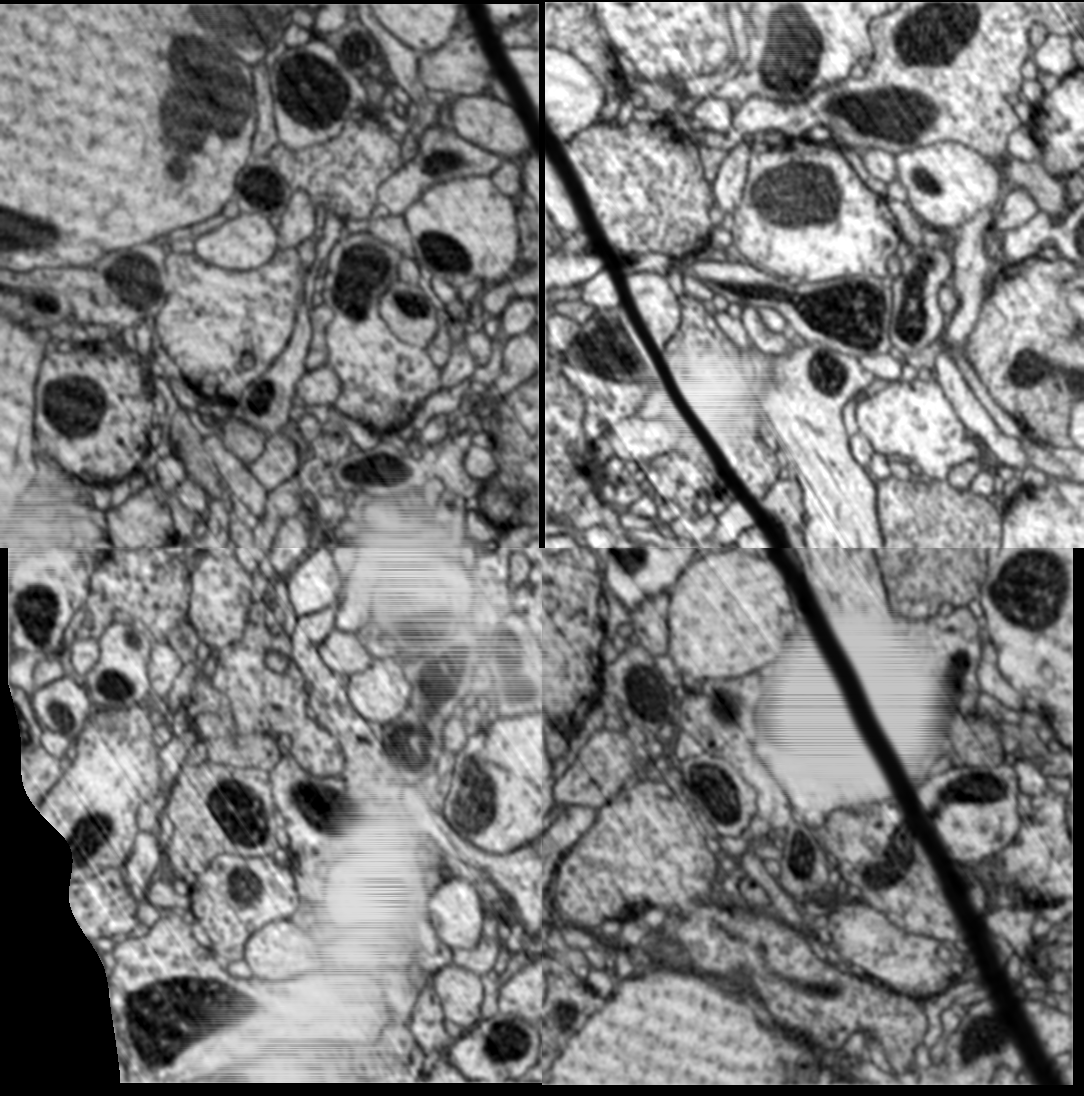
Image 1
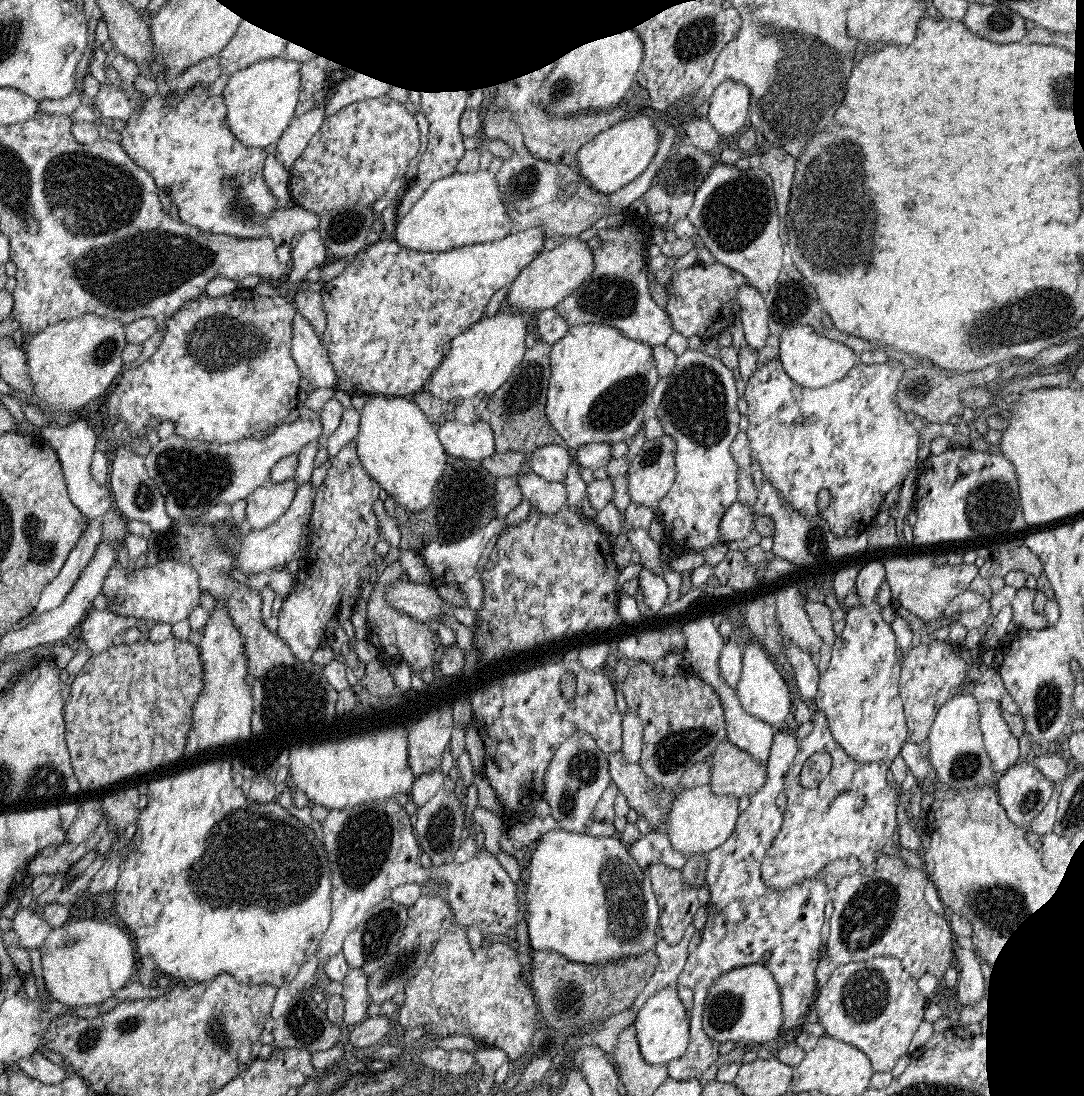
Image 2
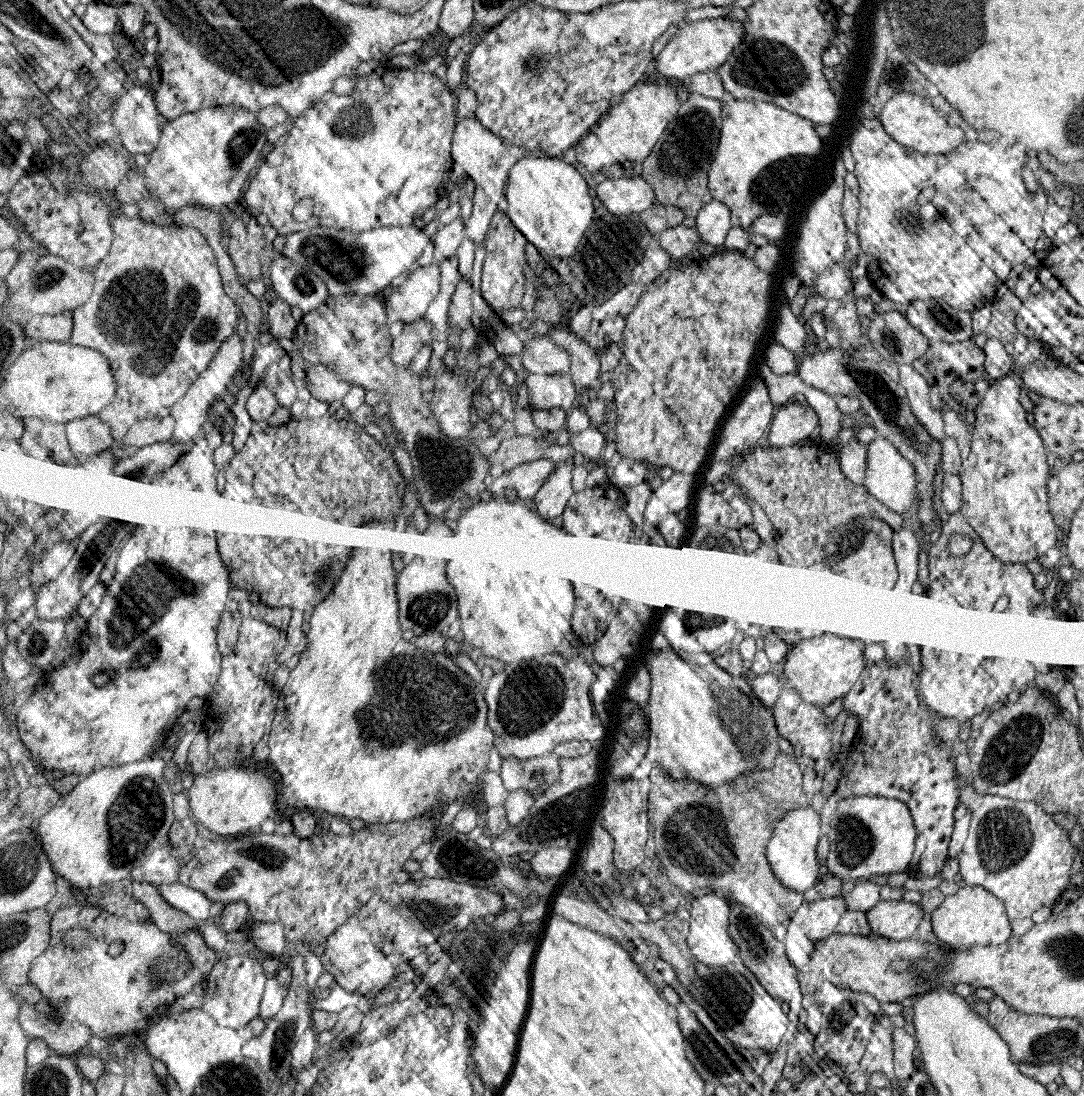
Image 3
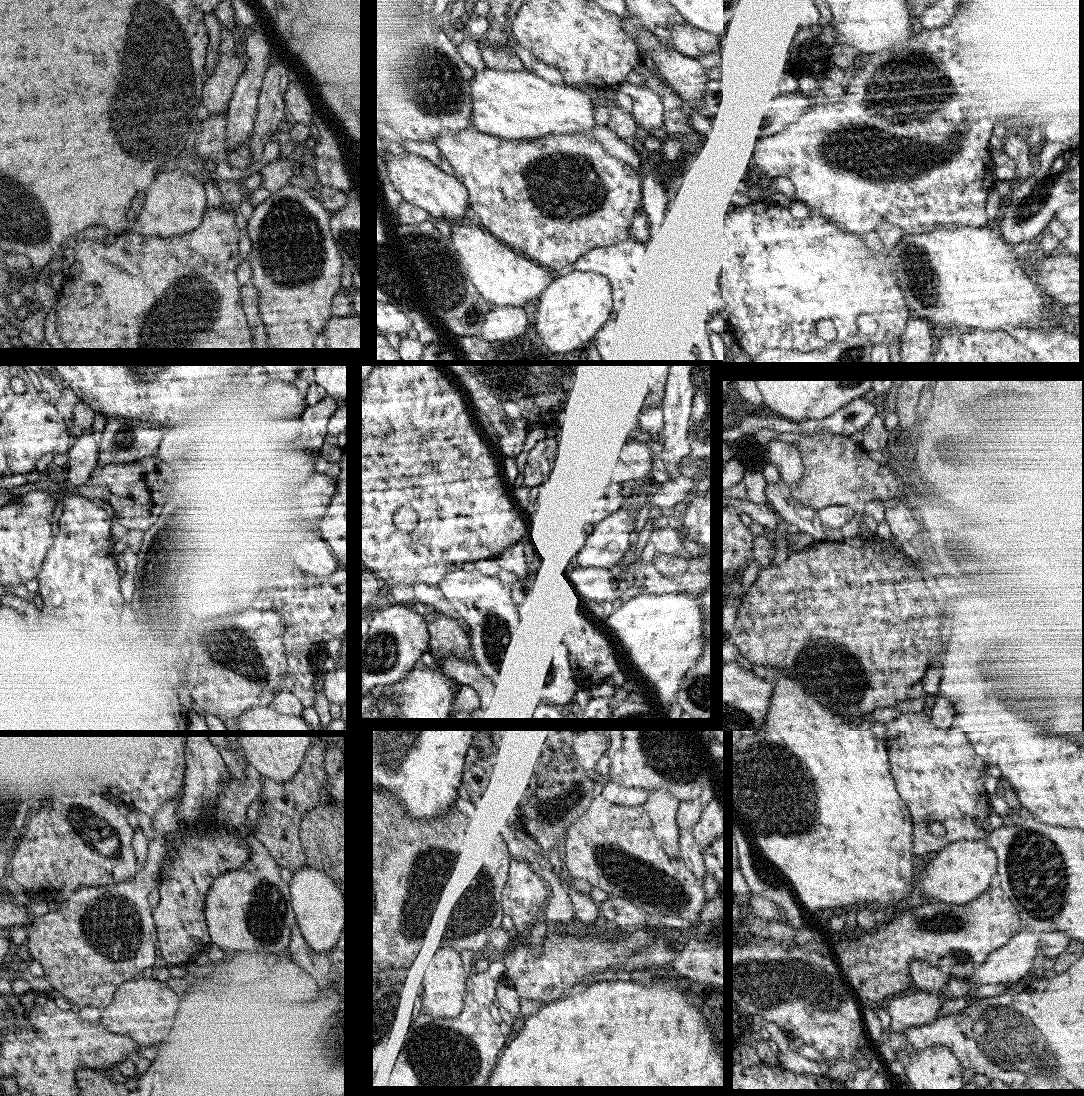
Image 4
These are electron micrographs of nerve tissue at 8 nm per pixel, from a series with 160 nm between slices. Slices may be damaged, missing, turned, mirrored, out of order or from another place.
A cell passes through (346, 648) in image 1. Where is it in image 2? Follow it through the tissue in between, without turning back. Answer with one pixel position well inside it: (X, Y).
(732, 771)

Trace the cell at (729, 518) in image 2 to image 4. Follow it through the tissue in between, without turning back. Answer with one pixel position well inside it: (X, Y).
(281, 400)

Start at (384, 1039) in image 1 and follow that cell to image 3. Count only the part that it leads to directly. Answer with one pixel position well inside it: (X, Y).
(878, 1057)

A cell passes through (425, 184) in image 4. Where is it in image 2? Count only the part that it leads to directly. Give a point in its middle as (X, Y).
(552, 276)

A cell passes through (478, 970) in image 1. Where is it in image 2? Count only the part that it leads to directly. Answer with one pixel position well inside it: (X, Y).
(639, 1079)

